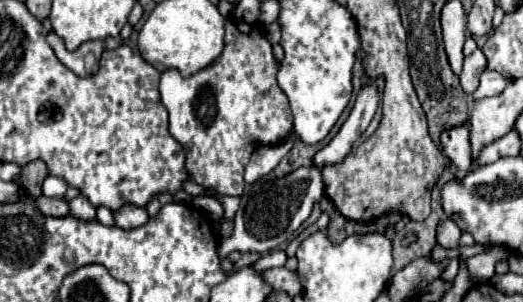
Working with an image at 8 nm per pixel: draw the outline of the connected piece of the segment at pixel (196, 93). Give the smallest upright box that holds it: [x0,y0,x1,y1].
[160,21,292,195]

